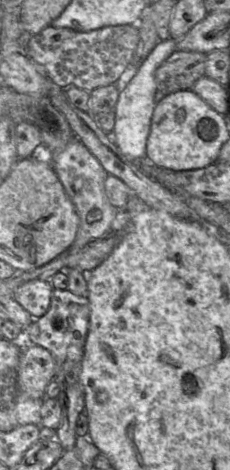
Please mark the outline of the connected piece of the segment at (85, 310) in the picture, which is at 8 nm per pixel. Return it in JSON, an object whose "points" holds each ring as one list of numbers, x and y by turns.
{"points":[[53,289,48,311,34,319,24,330,24,341,46,348,55,362,54,380,59,385,58,400,62,408,62,419,56,431,56,439,65,451,75,448,77,434,76,423,85,409,85,394,80,381,84,346,89,327,90,307,86,295,76,295,70,290]]}

